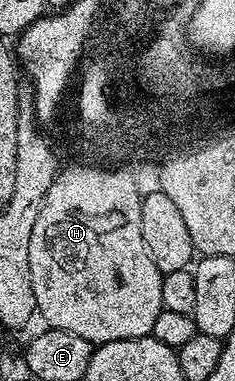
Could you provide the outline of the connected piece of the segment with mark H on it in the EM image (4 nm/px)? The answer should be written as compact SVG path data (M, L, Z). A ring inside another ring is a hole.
M93 163L86 170L81 167L73 171L69 171L66 167L60 168L41 203L41 215L37 215L37 223L33 223L33 235L29 239L29 275L33 283L38 316L40 318L43 316L50 328L73 331L73 335L81 335L81 339L89 339L95 347L114 341L151 336L153 323L157 323L157 315L161 315L164 308L161 299L163 272L157 267L157 263L153 263L153 255L149 255L149 247L145 247L145 235L141 235L141 207L144 194L139 193L139 185L135 182L135 177L134 172L125 169L117 170L114 167L102 169L99 163Z

